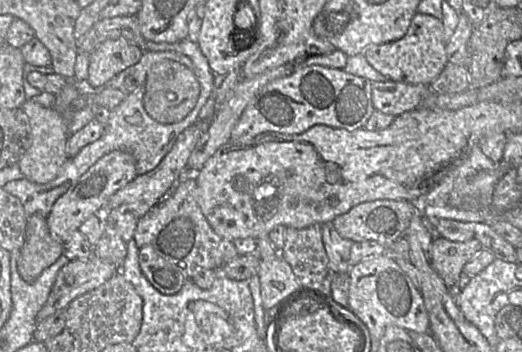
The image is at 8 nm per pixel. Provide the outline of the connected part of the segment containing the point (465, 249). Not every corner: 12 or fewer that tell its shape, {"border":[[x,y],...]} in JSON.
{"border":[[443,237],[430,246],[432,266],[452,294],[480,242]]}

